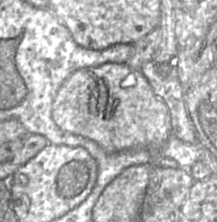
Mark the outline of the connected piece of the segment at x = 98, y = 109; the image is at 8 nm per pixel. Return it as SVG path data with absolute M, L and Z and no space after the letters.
M105 63L98 67L87 67L73 72L57 92L52 105L52 119L62 130L96 142L107 153L116 153L131 149L145 149L149 152L159 152L172 135L171 118L167 106L154 94L141 71L130 68L126 63Z

